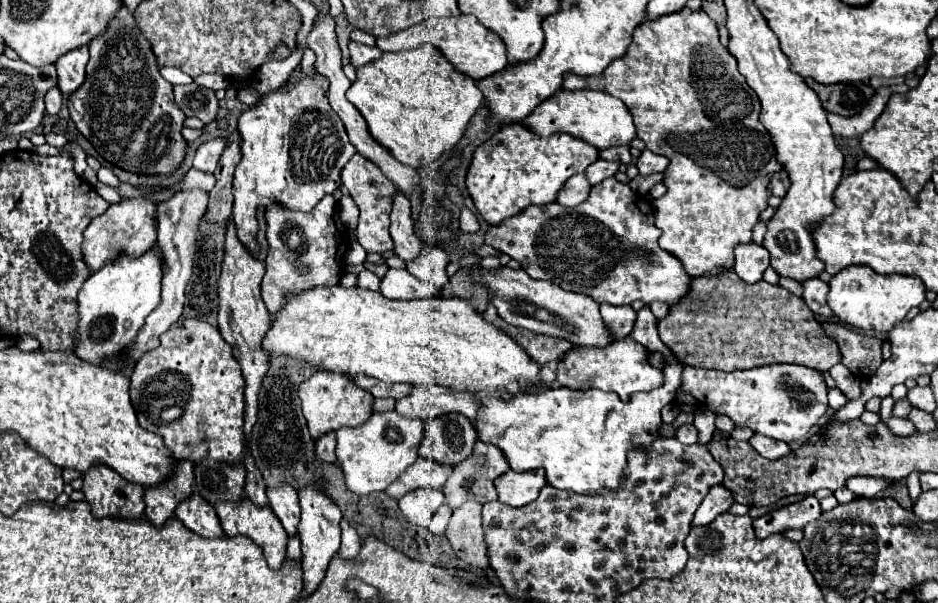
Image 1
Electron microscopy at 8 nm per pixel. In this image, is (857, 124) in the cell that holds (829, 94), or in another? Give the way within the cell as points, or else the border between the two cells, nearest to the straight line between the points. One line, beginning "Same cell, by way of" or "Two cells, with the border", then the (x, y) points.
Two cells, with the border (827, 114), (835, 113), (844, 117), (857, 115), (866, 106), (866, 103), (869, 103), (869, 100), (873, 98), (875, 90)

